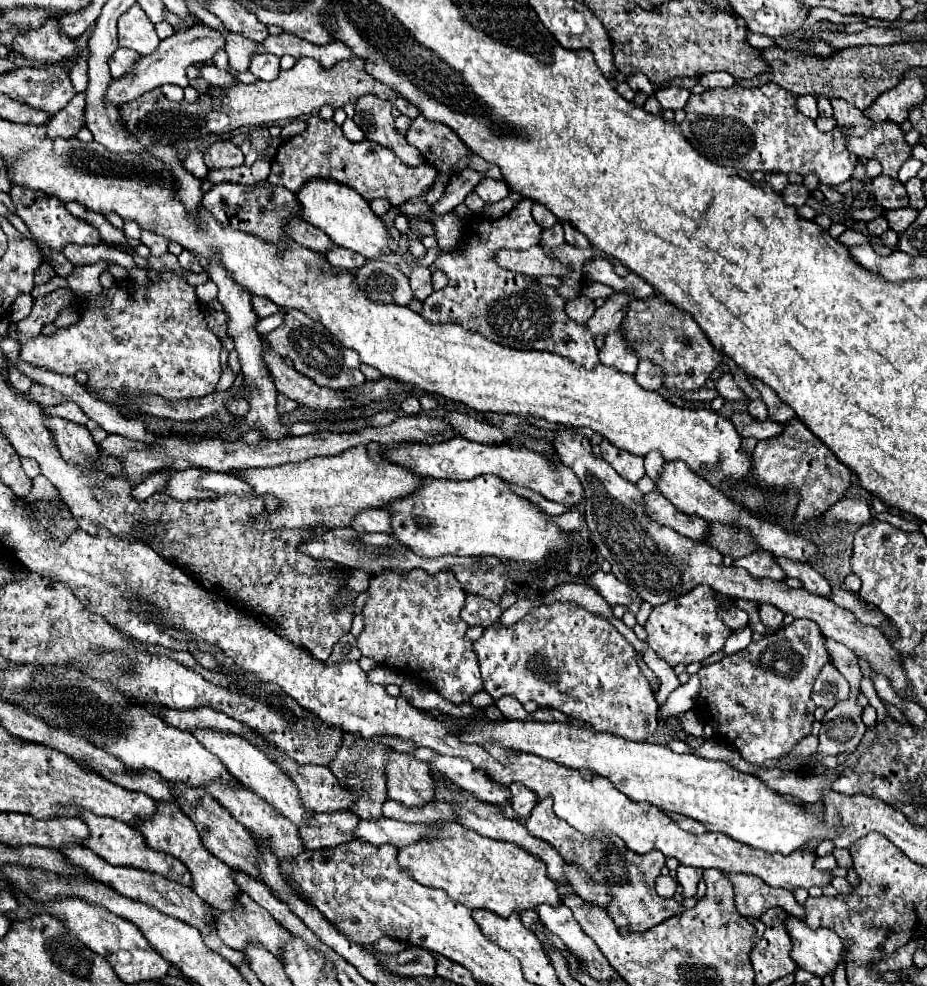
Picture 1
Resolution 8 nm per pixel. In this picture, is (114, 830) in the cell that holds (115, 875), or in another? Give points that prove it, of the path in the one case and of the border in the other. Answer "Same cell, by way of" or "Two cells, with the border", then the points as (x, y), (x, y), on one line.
Two cells, with the border (87, 847), (95, 852), (97, 856), (107, 860), (109, 864), (113, 864), (113, 866), (132, 866), (133, 868), (143, 870)

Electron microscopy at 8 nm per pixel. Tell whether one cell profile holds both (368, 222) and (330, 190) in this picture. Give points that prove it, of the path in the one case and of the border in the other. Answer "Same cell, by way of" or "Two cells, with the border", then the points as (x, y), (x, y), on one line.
Same cell, by way of (349, 206)

